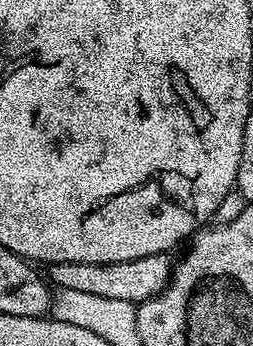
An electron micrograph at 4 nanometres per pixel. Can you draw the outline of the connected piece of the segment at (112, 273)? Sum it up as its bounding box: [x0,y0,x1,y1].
[46,253,174,304]

